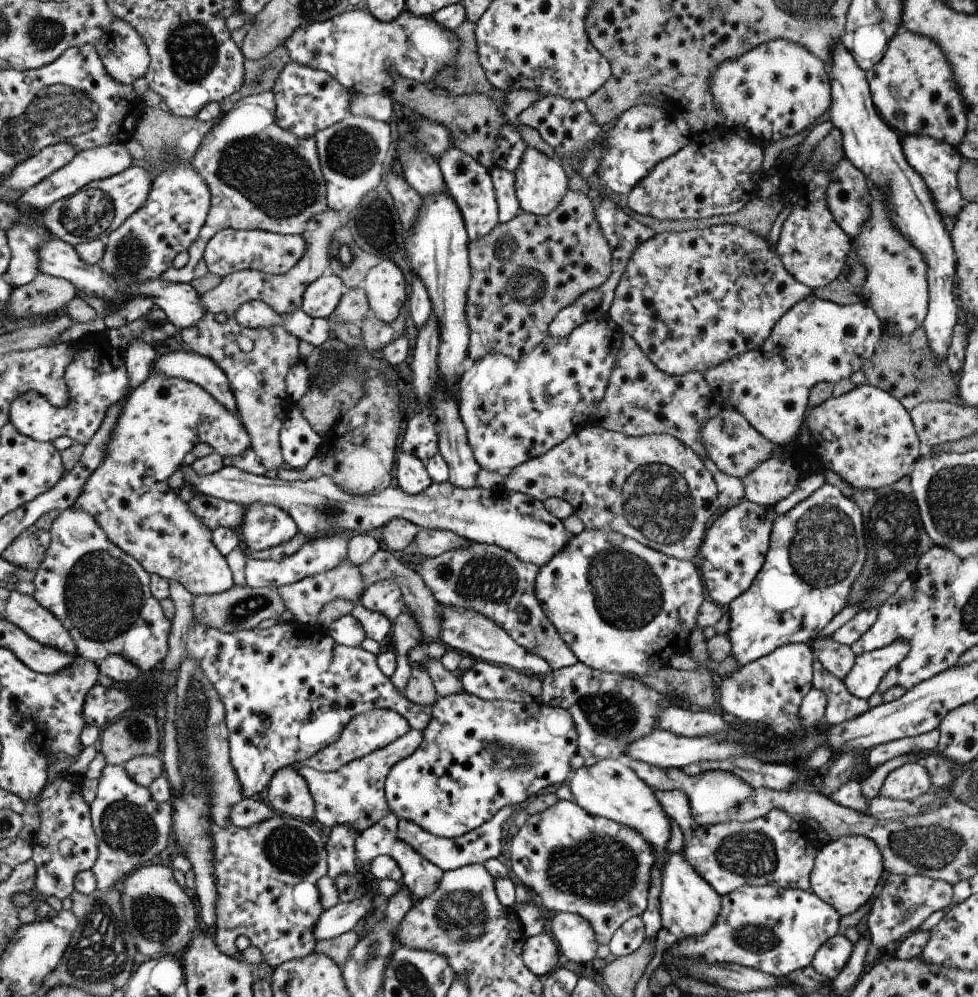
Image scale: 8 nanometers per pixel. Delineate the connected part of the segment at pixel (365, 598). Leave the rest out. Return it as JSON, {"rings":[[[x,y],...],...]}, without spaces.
{"rings":[[[382,579],[366,586],[362,590],[358,603],[367,610],[382,614],[390,622],[405,610],[401,591],[395,581],[389,579]]]}

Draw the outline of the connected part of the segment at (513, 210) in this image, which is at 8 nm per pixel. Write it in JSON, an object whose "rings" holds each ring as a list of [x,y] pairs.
{"rings":[[[497,167],[491,168],[489,173],[497,203],[498,222],[504,223],[520,212],[514,191],[514,174]]]}

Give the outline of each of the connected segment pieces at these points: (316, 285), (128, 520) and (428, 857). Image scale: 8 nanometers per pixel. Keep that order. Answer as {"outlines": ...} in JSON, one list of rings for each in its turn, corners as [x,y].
{"outlines":[[[[326,271],[303,291],[300,309],[311,318],[327,320],[340,301],[341,295],[347,291],[348,289],[343,286],[340,278]]],[[[150,372],[143,382],[140,382],[134,389],[131,389],[126,394],[126,399],[122,402],[122,410],[118,412],[112,429],[109,431],[102,463],[95,468],[89,478],[85,480],[82,489],[79,491],[77,498],[75,498],[71,506],[73,509],[85,511],[89,516],[96,519],[96,522],[104,529],[105,536],[109,539],[109,542],[112,542],[125,552],[125,554],[128,554],[133,560],[136,560],[143,567],[145,572],[148,572],[150,575],[160,576],[168,582],[178,582],[193,596],[220,593],[233,585],[232,574],[225,560],[225,555],[221,554],[217,550],[217,547],[213,546],[211,542],[212,531],[197,518],[197,515],[190,509],[190,506],[187,506],[187,503],[178,497],[176,490],[171,489],[166,481],[175,470],[180,468],[183,456],[199,443],[208,444],[219,456],[228,457],[241,454],[245,449],[248,449],[250,446],[250,438],[239,418],[228,413],[221,404],[213,397],[210,397],[200,386],[179,377],[168,377],[161,373]]],[[[503,807],[481,826],[462,834],[460,837],[438,837],[424,828],[417,826],[415,822],[405,820],[404,818],[396,819],[396,835],[405,844],[408,844],[413,851],[418,852],[426,861],[431,862],[442,871],[453,870],[460,866],[470,864],[482,864],[488,858],[496,858],[501,850],[501,826],[507,818],[512,818],[517,810],[511,807]]]]}

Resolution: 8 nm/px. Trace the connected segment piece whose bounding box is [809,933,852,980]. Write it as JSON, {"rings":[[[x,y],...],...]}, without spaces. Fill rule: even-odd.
{"rings":[[[835,933],[817,949],[809,965],[821,976],[832,980],[841,971],[851,951],[851,942],[843,934]]]}

